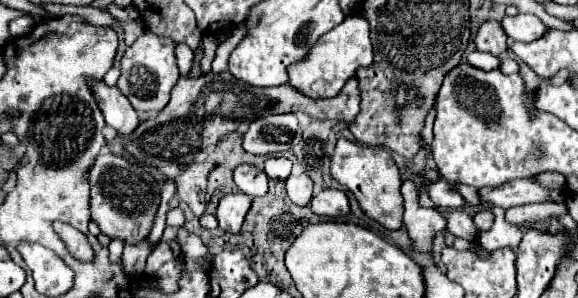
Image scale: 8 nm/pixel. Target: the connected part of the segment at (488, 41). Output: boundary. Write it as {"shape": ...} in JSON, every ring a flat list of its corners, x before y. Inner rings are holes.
{"shape":[[484,21,474,37,474,45,478,51,486,51,486,53,492,53,498,57,508,49,506,39,508,37,498,21]]}

